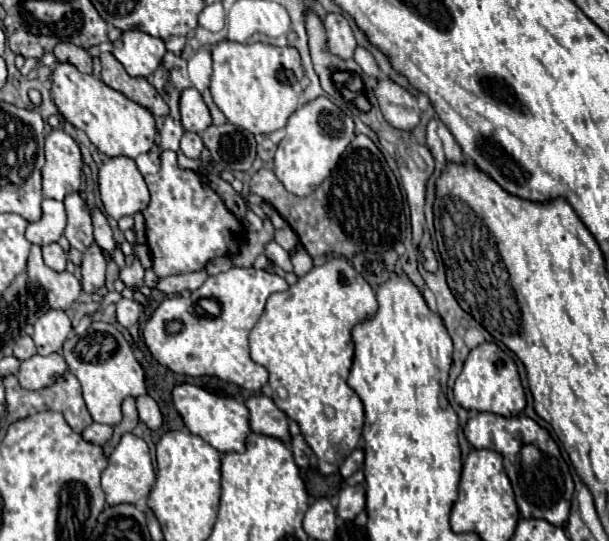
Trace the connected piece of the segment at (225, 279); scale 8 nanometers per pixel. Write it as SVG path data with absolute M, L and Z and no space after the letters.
M232 267L226 273L210 275L190 297L170 297L160 303L142 331L146 347L160 365L174 373L212 375L246 391L258 391L268 383L268 371L250 359L248 335L258 323L266 299L286 289L288 283L268 271Z

